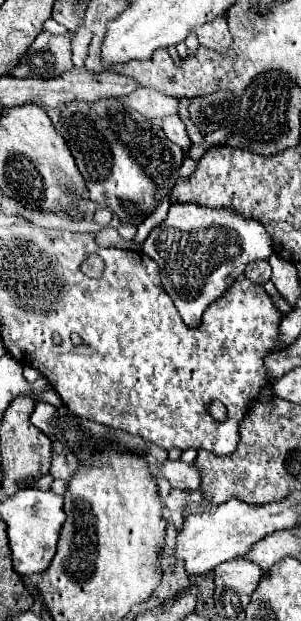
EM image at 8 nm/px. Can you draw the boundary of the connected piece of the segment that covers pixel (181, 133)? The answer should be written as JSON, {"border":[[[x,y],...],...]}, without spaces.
{"border":[[[179,115],[165,117],[165,119],[163,119],[163,131],[165,131],[165,135],[167,135],[173,143],[177,143],[185,153],[189,151],[189,147],[191,147],[191,139],[189,139],[187,129],[185,129],[183,121],[179,119]]]}

